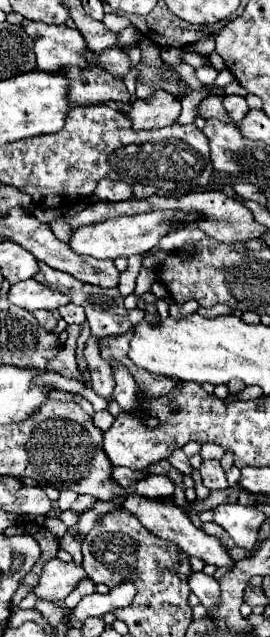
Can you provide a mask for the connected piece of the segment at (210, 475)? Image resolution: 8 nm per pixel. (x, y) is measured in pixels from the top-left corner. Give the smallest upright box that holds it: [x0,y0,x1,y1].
[200,459,228,489]

